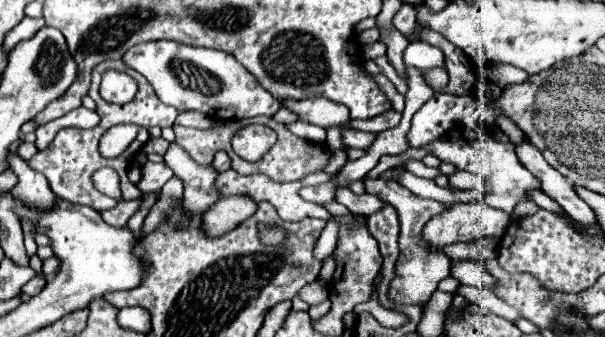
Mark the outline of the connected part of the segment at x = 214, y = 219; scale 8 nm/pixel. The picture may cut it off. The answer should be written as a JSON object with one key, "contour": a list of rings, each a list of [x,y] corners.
{"contour":[[[248,195],[222,197],[216,205],[210,207],[210,213],[204,215],[206,217],[204,229],[212,237],[218,237],[218,235],[234,229],[238,223],[242,223],[250,215],[254,215],[256,209],[258,209],[258,203]]]}

